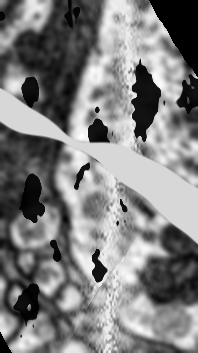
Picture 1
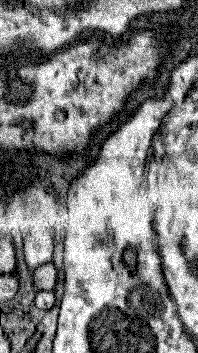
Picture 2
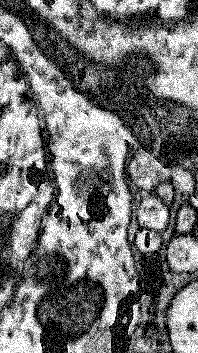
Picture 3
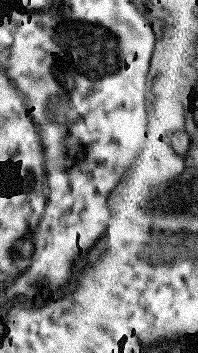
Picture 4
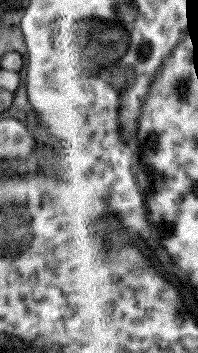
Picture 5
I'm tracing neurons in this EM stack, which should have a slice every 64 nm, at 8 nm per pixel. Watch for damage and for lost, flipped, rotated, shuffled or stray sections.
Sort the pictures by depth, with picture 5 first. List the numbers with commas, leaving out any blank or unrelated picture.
5, 4, 2, 1, 3

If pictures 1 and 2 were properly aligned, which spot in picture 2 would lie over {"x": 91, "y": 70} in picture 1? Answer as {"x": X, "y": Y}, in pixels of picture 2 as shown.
{"x": 142, "y": 109}

